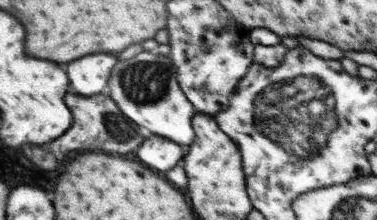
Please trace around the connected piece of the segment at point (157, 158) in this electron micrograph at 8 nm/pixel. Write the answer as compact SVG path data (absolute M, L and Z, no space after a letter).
M153 134L137 149L137 159L157 171L169 171L183 159L183 147L173 140Z

